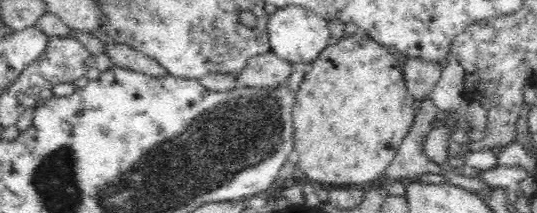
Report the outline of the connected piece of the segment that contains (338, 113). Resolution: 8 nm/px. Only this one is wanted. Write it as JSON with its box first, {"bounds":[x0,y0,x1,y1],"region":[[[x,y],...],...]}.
{"bounds":[293,31,416,187],"region":[[[361,31],[353,35],[342,36],[334,45],[329,44],[329,46],[318,55],[318,58],[311,62],[311,68],[306,73],[306,76],[304,76],[301,87],[296,92],[295,99],[293,125],[296,130],[296,134],[294,134],[296,138],[295,150],[298,156],[300,156],[298,165],[310,180],[313,182],[322,182],[322,186],[326,184],[344,186],[344,184],[346,184],[348,187],[364,187],[364,182],[370,182],[372,185],[377,185],[378,182],[380,183],[380,179],[386,176],[386,170],[390,168],[390,164],[396,160],[396,155],[398,155],[398,150],[400,150],[402,142],[404,142],[410,134],[410,127],[416,116],[416,111],[412,107],[415,98],[409,95],[407,86],[405,85],[402,63],[388,51],[387,47],[380,45]]]}

